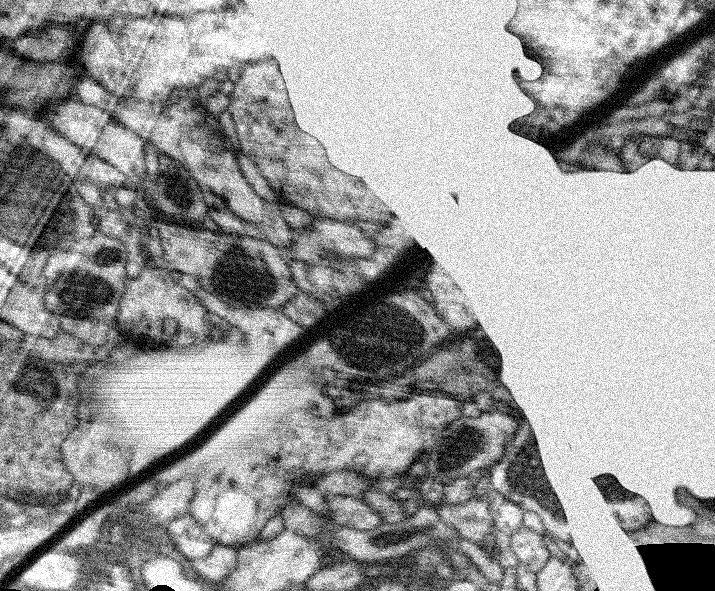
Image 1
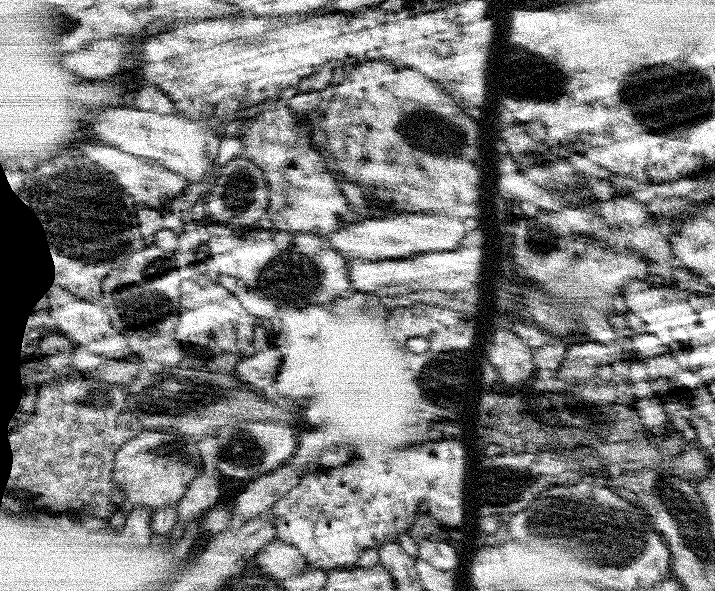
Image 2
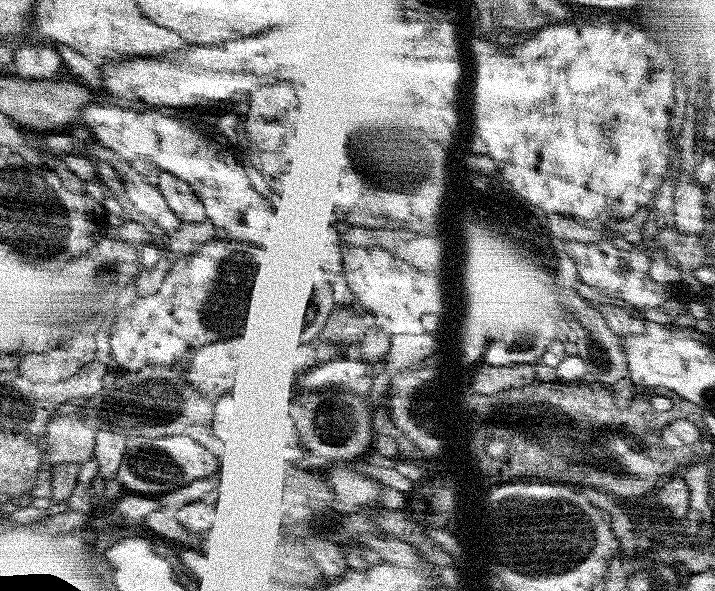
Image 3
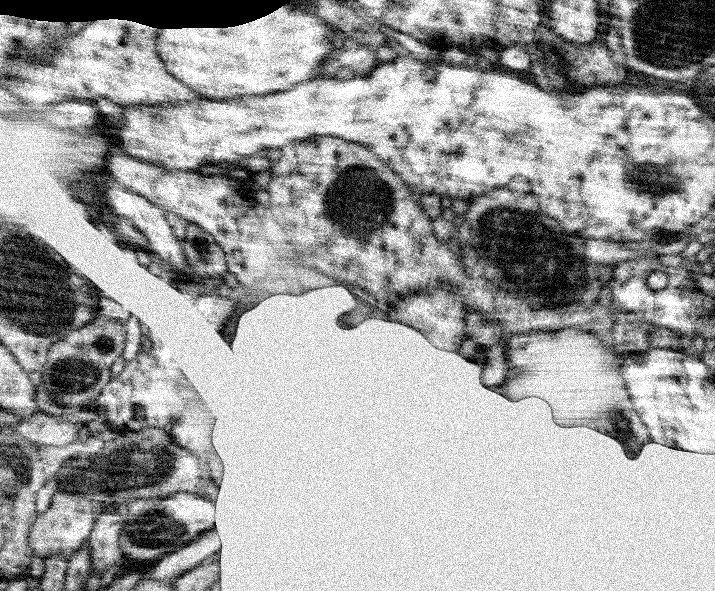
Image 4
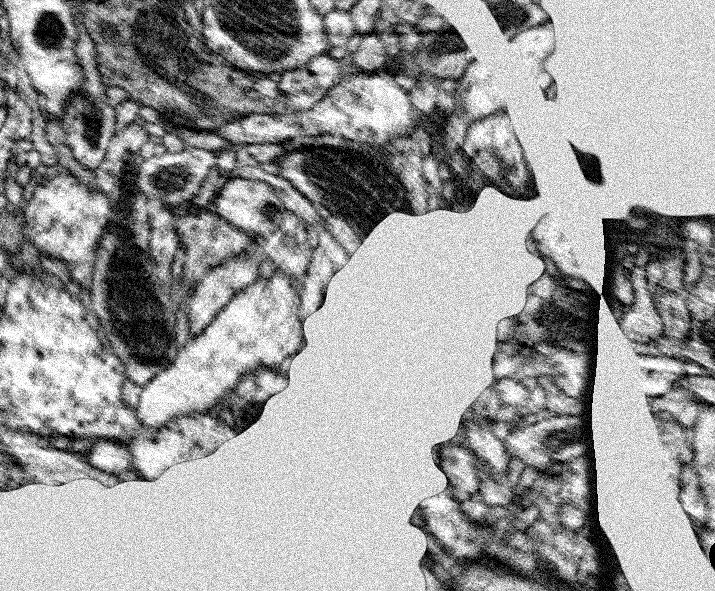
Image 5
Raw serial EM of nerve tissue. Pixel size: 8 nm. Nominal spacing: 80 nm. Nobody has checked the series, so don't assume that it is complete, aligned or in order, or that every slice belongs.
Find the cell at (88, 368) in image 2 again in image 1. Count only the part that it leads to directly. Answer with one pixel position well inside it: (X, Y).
(69, 349)

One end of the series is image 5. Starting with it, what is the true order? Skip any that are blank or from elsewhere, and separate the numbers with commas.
5, 3, 4, 1, 2

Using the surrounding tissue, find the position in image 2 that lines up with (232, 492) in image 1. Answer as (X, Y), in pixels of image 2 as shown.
(327, 518)

